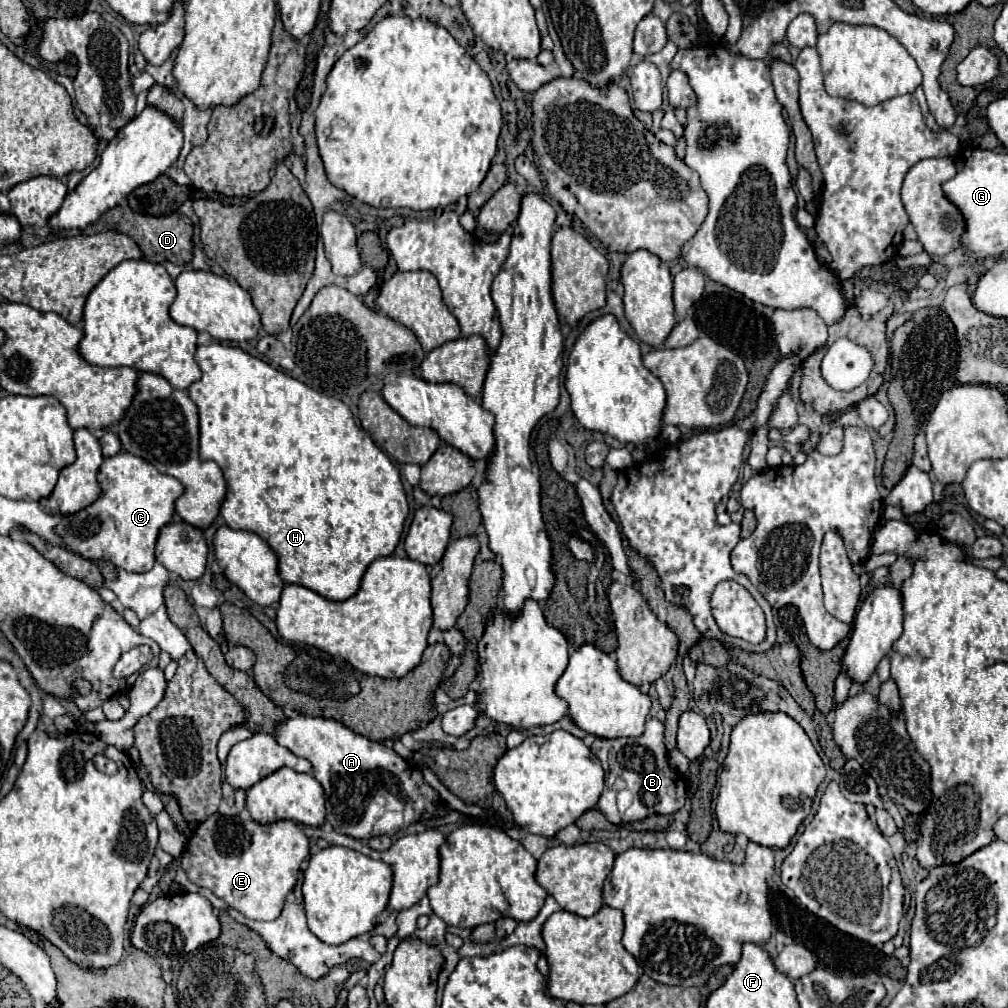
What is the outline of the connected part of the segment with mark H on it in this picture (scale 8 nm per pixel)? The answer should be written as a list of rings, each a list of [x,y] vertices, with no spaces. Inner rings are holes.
[[[220,343],[198,345],[196,363],[202,371],[202,379],[188,387],[188,395],[196,403],[198,413],[200,413],[200,459],[216,461],[220,465],[220,469],[224,471],[224,477],[228,481],[228,493],[226,493],[226,499],[224,499],[222,509],[220,509],[220,515],[224,517],[226,525],[232,529],[250,531],[250,533],[256,533],[258,537],[262,537],[278,555],[280,577],[286,583],[308,587],[330,601],[350,599],[360,589],[360,583],[362,583],[362,577],[364,577],[368,565],[372,561],[376,561],[378,557],[390,557],[394,553],[400,537],[402,537],[404,521],[406,521],[410,509],[408,509],[406,491],[404,491],[402,481],[400,481],[400,471],[388,459],[388,455],[380,447],[376,447],[376,443],[370,439],[370,435],[354,423],[352,411],[340,399],[322,395],[322,393],[306,387],[304,383],[296,381],[294,377],[276,371],[274,367],[264,363],[262,359],[248,355],[238,347],[224,347]]]

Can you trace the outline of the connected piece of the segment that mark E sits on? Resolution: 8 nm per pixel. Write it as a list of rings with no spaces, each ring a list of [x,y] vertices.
[[[214,813],[202,821],[182,855],[190,881],[208,887],[228,905],[254,921],[272,921],[282,913],[286,895],[296,887],[300,865],[310,857],[310,839],[294,821],[260,825],[252,819]]]

